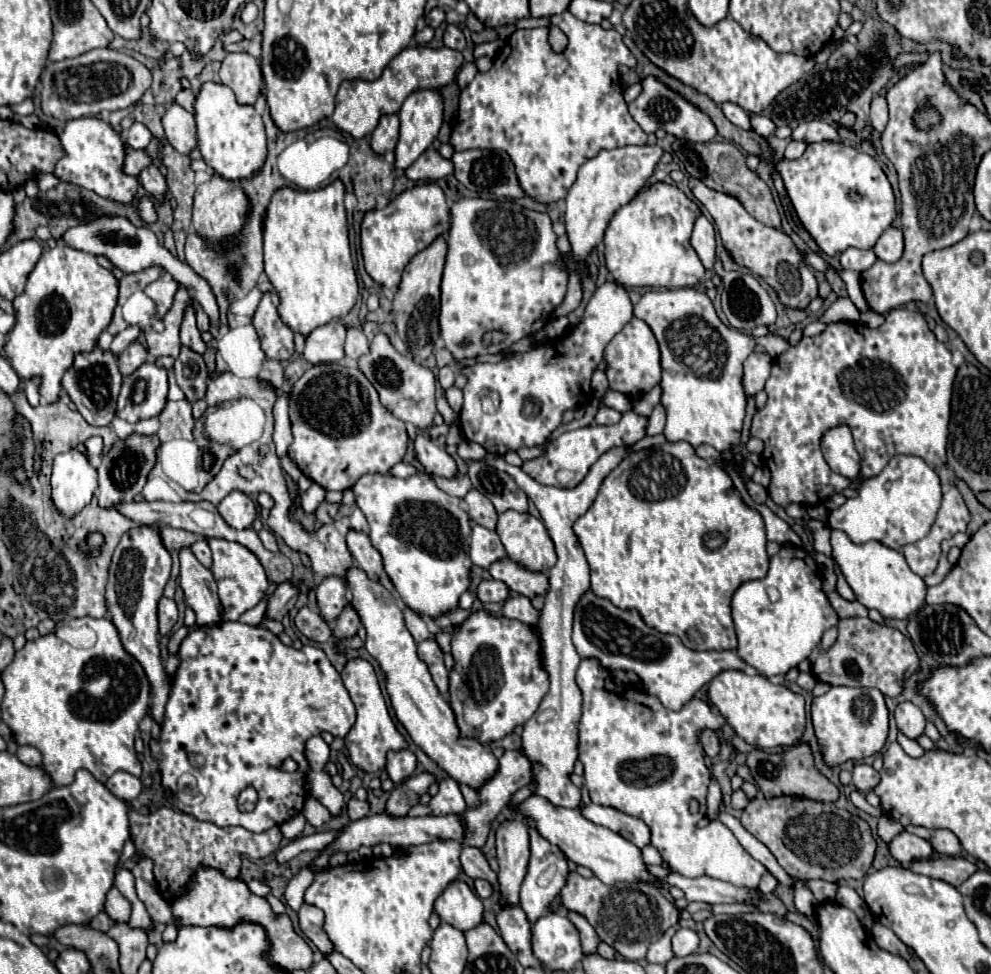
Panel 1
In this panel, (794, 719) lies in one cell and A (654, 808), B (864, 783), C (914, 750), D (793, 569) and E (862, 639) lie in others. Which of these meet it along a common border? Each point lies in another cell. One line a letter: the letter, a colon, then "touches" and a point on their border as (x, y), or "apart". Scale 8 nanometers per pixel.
A: touches (716, 711)
B: apart
C: apart
D: touches (765, 676)
E: apart

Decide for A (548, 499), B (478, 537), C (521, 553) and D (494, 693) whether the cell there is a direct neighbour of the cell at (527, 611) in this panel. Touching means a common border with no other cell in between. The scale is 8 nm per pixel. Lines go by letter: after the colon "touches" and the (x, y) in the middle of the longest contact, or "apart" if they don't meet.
A: touches (538, 619)
B: apart
C: apart
D: touches (518, 620)

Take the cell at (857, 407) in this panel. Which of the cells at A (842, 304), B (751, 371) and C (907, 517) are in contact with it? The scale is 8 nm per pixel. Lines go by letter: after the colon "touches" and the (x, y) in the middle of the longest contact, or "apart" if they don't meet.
A: touches (843, 320)
B: touches (769, 374)
C: touches (894, 456)

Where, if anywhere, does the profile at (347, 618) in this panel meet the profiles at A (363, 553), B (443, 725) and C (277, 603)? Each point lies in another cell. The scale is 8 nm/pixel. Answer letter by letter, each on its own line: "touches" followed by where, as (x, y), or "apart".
A: apart
B: touches (356, 612)
C: apart

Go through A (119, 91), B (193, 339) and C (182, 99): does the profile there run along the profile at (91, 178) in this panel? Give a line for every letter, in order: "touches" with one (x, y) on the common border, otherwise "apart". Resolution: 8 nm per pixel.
A: touches (82, 116)
B: apart
C: apart

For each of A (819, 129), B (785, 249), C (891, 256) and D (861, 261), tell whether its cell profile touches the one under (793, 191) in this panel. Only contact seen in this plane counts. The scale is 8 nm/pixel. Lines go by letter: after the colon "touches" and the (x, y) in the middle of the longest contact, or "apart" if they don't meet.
A: touches (824, 140)
B: apart
C: touches (879, 236)
D: touches (855, 248)

